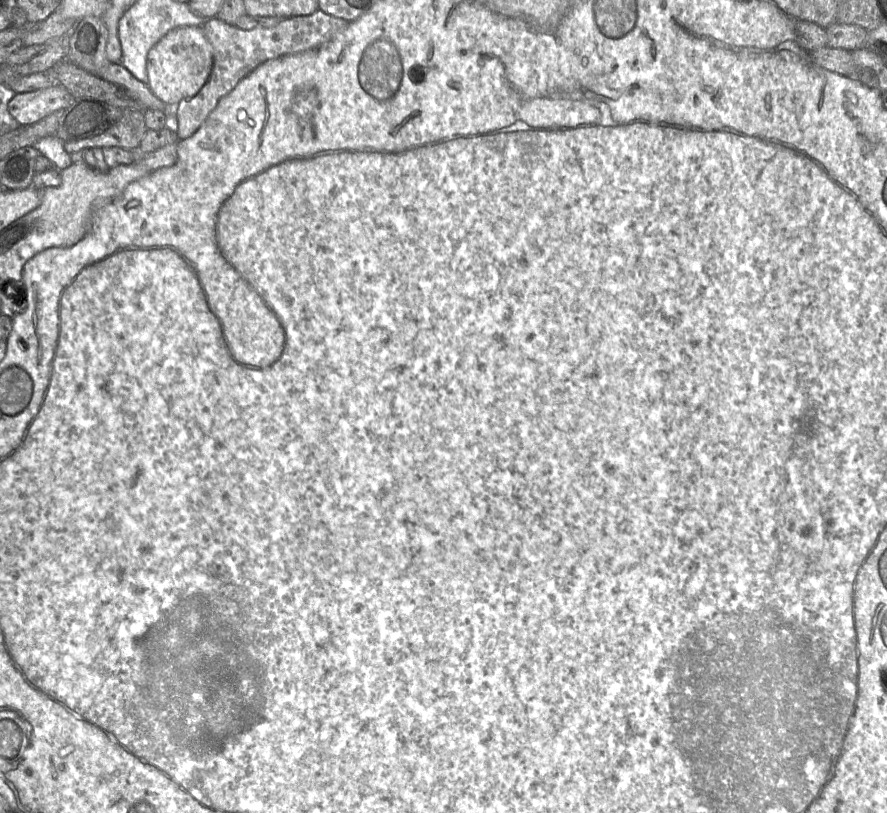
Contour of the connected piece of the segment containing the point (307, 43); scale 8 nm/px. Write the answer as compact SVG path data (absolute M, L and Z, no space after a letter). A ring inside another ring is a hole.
M317 9L310 15L293 16L283 19L273 27L257 28L252 30L240 29L234 25L227 24L218 17L213 17L207 20L202 28L206 38L213 48L213 67L207 82L196 95L191 98L181 100L175 107L170 107L175 109L178 119L177 135L179 140L191 137L215 109L220 99L231 92L240 80L251 73L260 64L267 60L279 58L281 56L316 49L329 42L337 34L342 32L348 24L349 22L347 20L331 16L320 9Z

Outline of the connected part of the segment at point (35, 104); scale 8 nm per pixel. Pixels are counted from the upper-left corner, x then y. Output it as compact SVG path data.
M59 83L32 92L16 93L8 111L21 126L33 125L55 111L65 110L74 100Z

